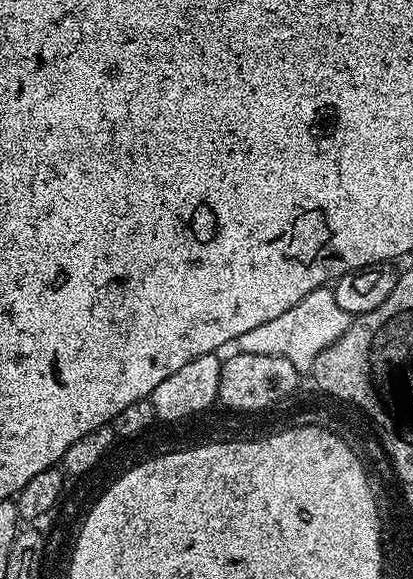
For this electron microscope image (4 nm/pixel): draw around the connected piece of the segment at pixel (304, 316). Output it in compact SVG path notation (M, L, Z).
M320 287L277 319L268 320L266 324L243 333L236 343L254 352L282 352L290 356L298 366L306 366L316 352L322 352L322 346L326 342L330 342L338 334L345 334L351 319L352 316L340 308L335 291L329 287Z

